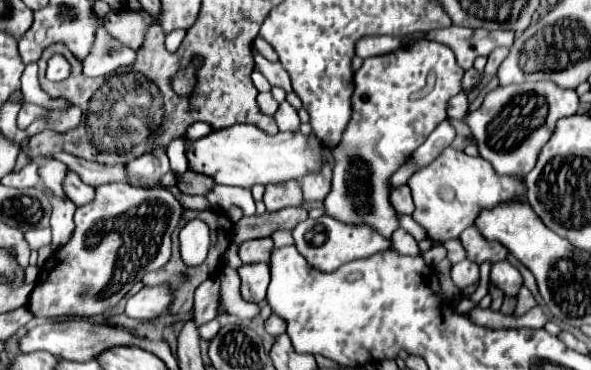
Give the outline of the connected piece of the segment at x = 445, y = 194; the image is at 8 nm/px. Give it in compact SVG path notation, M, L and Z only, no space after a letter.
M452 147L444 149L442 155L436 157L428 167L414 173L408 179L408 187L412 189L416 205L412 219L422 225L428 237L434 241L458 239L466 227L474 225L482 209L492 209L498 203L510 201L510 197L526 195L526 185L518 177L498 175L486 159L468 157L466 153Z

